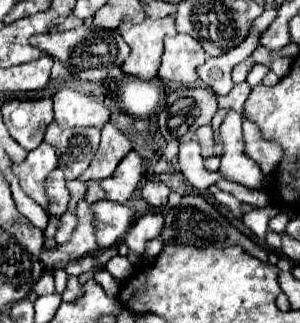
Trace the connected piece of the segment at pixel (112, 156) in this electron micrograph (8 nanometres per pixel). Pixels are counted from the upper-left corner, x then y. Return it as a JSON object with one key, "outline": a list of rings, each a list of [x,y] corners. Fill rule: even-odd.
{"outline":[[[107,122],[101,130],[99,150],[97,150],[93,162],[89,164],[89,170],[85,170],[85,174],[81,174],[79,180],[87,182],[87,180],[109,178],[115,172],[117,164],[131,150],[133,150],[133,144],[125,138],[125,134],[119,128],[115,128],[111,122]]]}

